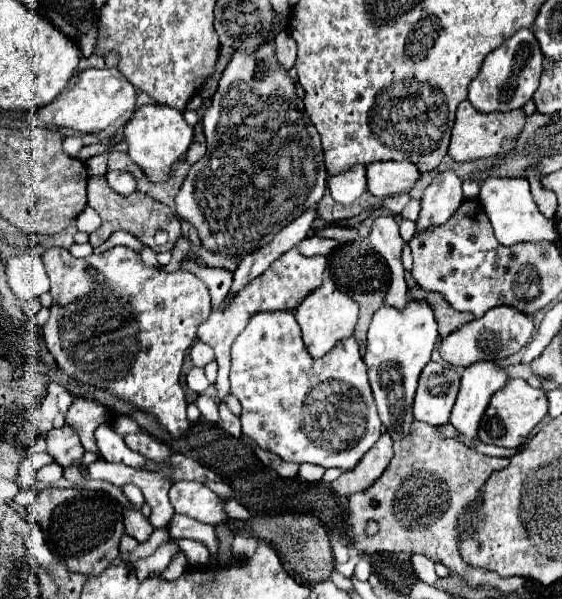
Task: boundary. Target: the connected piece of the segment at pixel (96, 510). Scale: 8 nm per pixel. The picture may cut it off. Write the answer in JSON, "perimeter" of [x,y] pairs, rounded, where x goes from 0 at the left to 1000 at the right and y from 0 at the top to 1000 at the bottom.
{"perimeter":[[[82,813],[71,816],[60,840],[46,846],[46,856],[78,886],[89,920],[132,957],[178,960],[214,927],[210,907],[217,896],[217,846],[185,820]]]}

